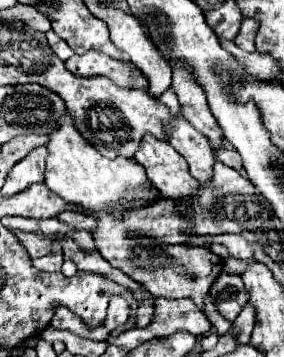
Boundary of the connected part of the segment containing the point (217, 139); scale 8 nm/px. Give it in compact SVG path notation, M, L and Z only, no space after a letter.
M172 66L174 70L174 78L172 78L172 88L178 96L180 108L182 108L182 116L200 132L210 140L210 146L216 154L216 150L224 148L224 132L220 130L220 126L216 126L216 118L212 118L212 112L208 110L208 102L204 98L204 90L200 90L200 86L196 86L196 82L192 82L192 74L188 74L188 70L184 70L184 66Z

